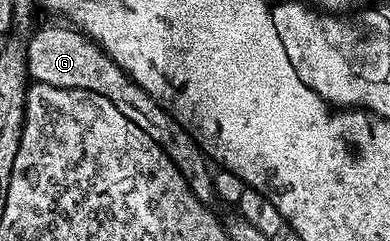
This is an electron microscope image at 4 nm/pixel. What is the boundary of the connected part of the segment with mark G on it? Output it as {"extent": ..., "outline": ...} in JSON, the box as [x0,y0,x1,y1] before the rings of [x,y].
{"extent":[27,25,216,202],"outline":[[[48,25],[45,29],[38,30],[32,38],[27,38],[29,78],[38,85],[81,89],[102,95],[102,99],[112,98],[128,117],[138,121],[152,137],[157,137],[158,141],[167,146],[168,154],[176,158],[178,171],[182,171],[190,191],[194,191],[200,201],[211,202],[216,197],[213,170],[208,170],[209,162],[183,124],[175,121],[154,97],[146,95],[146,91],[138,87],[138,83],[134,83],[134,79],[130,79],[130,75],[126,75],[126,71],[122,71],[122,67],[118,67],[118,63],[114,63],[114,59],[110,59],[110,55],[106,55],[106,51],[102,51],[99,45],[95,45],[79,29],[64,25]]]}

